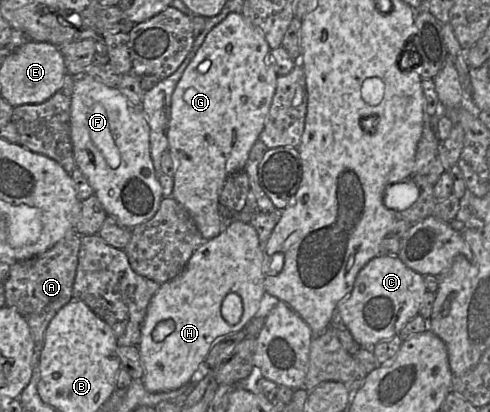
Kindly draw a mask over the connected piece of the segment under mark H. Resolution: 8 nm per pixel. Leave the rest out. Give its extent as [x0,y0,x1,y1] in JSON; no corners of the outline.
[138,220,265,392]

